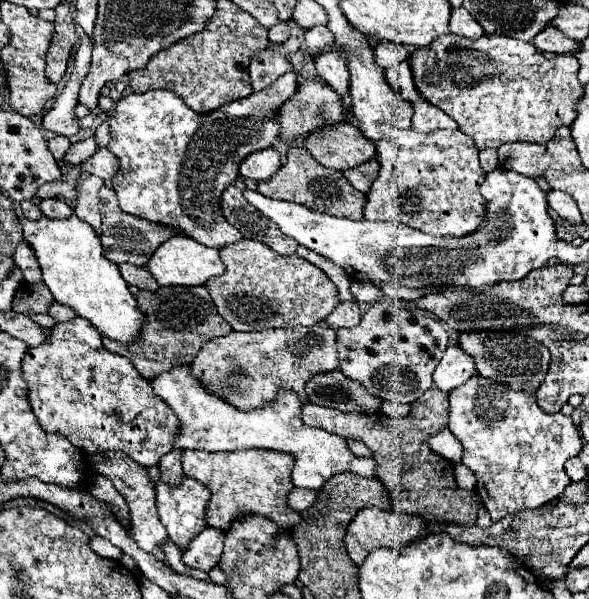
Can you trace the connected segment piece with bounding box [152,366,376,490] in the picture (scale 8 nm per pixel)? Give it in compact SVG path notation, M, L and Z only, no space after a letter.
M188 366L172 368L170 372L162 372L152 380L152 388L158 398L162 398L178 416L180 432L176 436L176 448L192 448L192 450L246 450L246 448L264 448L278 450L294 456L292 468L292 484L296 488L312 488L318 490L328 478L340 472L354 472L358 476L374 476L376 462L372 458L360 458L352 454L346 446L346 440L330 434L320 428L304 426L300 418L302 402L294 392L280 390L278 400L268 404L266 408L258 408L252 412L242 412L228 402L224 402L216 394L208 394L206 388L190 376Z

